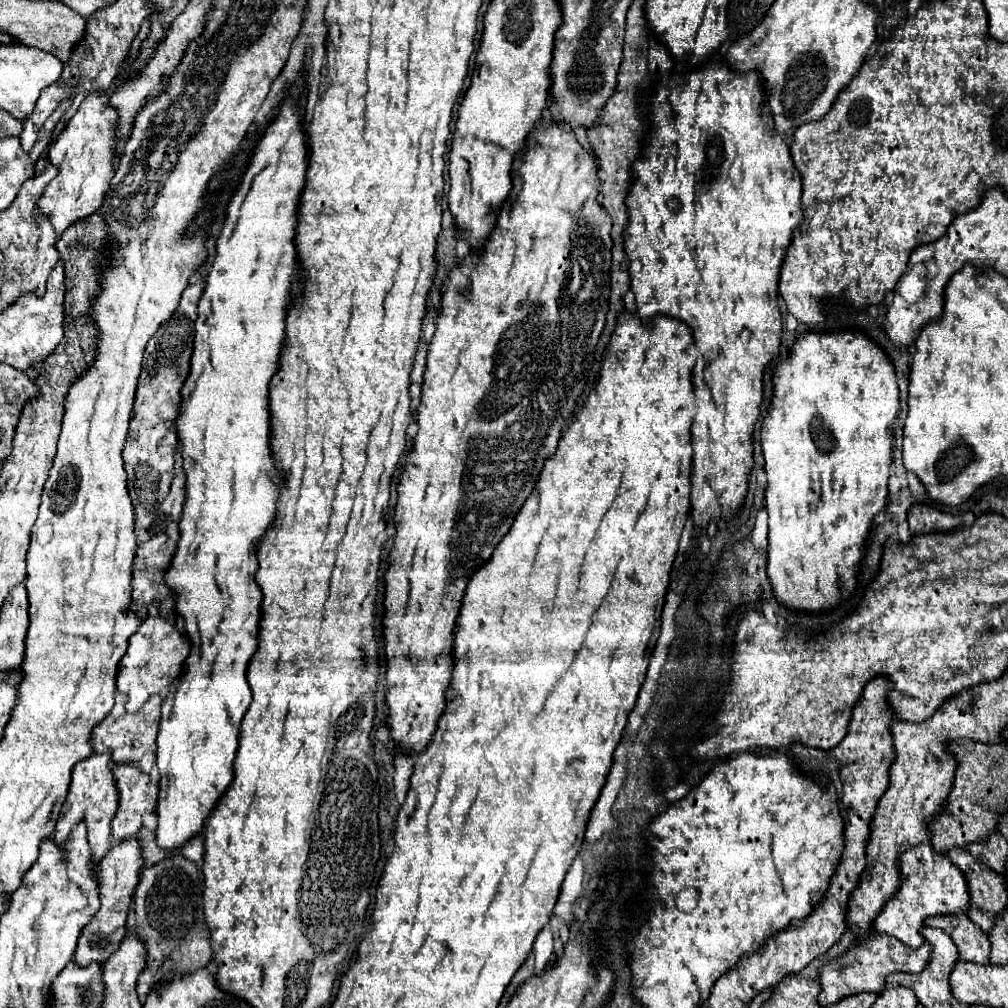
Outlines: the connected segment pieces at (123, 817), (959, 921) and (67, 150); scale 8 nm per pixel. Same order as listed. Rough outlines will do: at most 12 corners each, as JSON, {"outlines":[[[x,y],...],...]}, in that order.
{"outlines":[[[112,766],[116,842],[142,828],[158,802],[158,780],[132,766]],[[932,916],[960,960],[990,964],[990,940],[968,916]],[[88,92],[50,146],[40,198],[60,236],[114,176],[118,110]]]}

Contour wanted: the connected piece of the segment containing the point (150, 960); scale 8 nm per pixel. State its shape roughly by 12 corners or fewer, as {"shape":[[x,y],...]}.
{"shape":[[180,854],[134,892],[142,1002],[210,962],[200,868]]}

